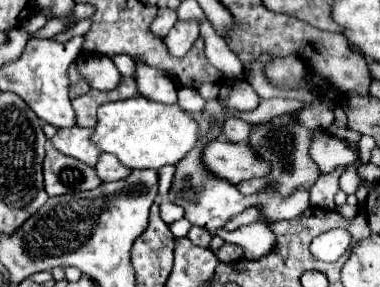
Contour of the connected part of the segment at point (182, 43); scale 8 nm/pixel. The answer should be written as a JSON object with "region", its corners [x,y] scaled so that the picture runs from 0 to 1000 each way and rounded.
{"region":[[[476,70],[461,84],[461,98],[434,125],[434,153],[455,195],[482,195],[497,181],[508,146],[529,118],[524,70]]]}

